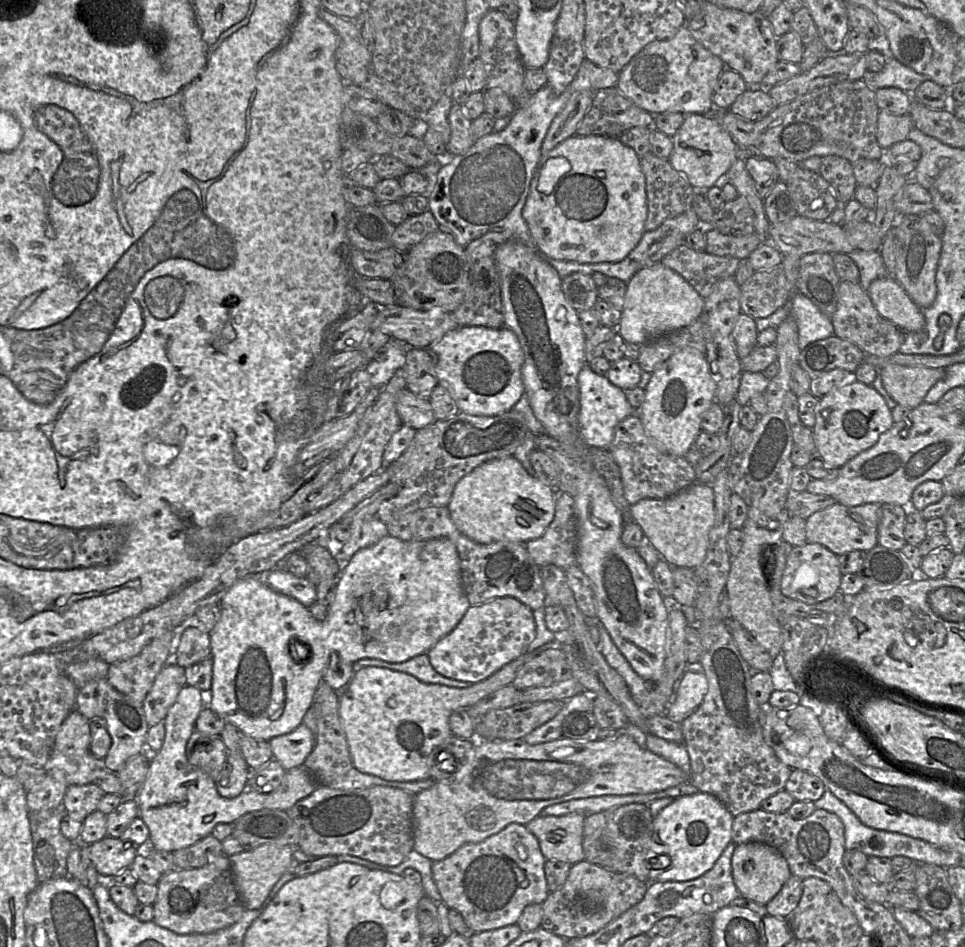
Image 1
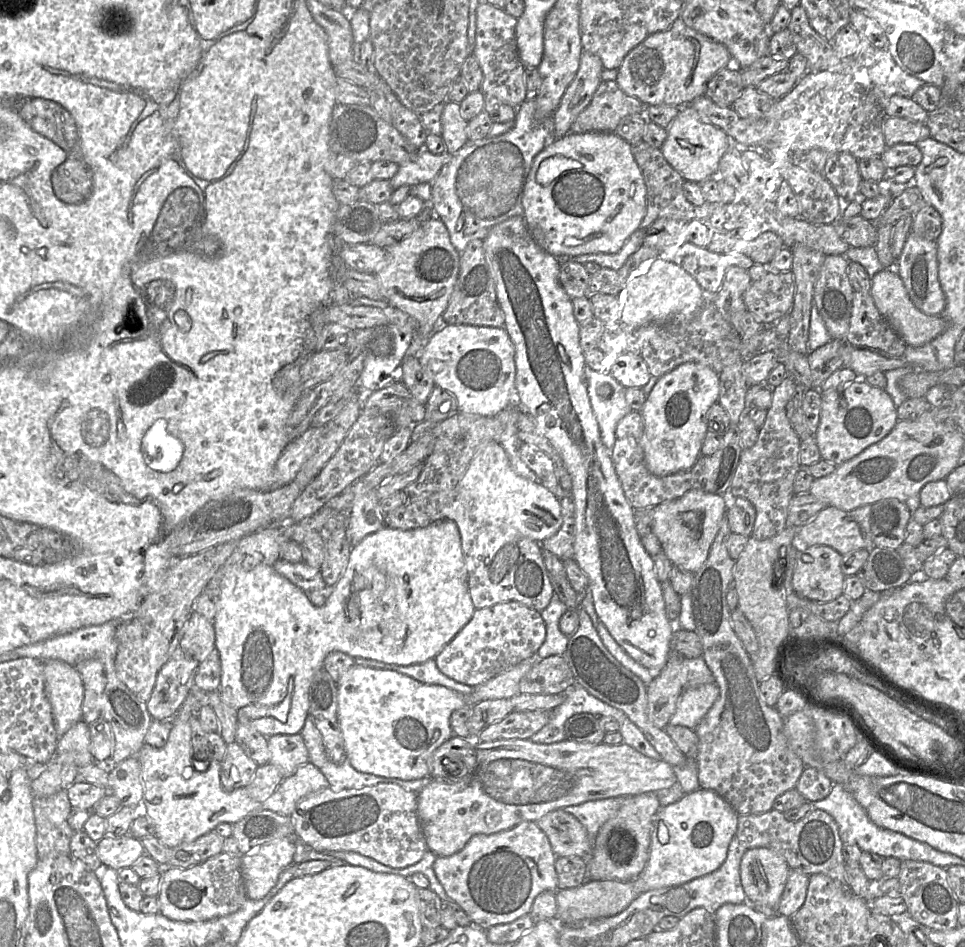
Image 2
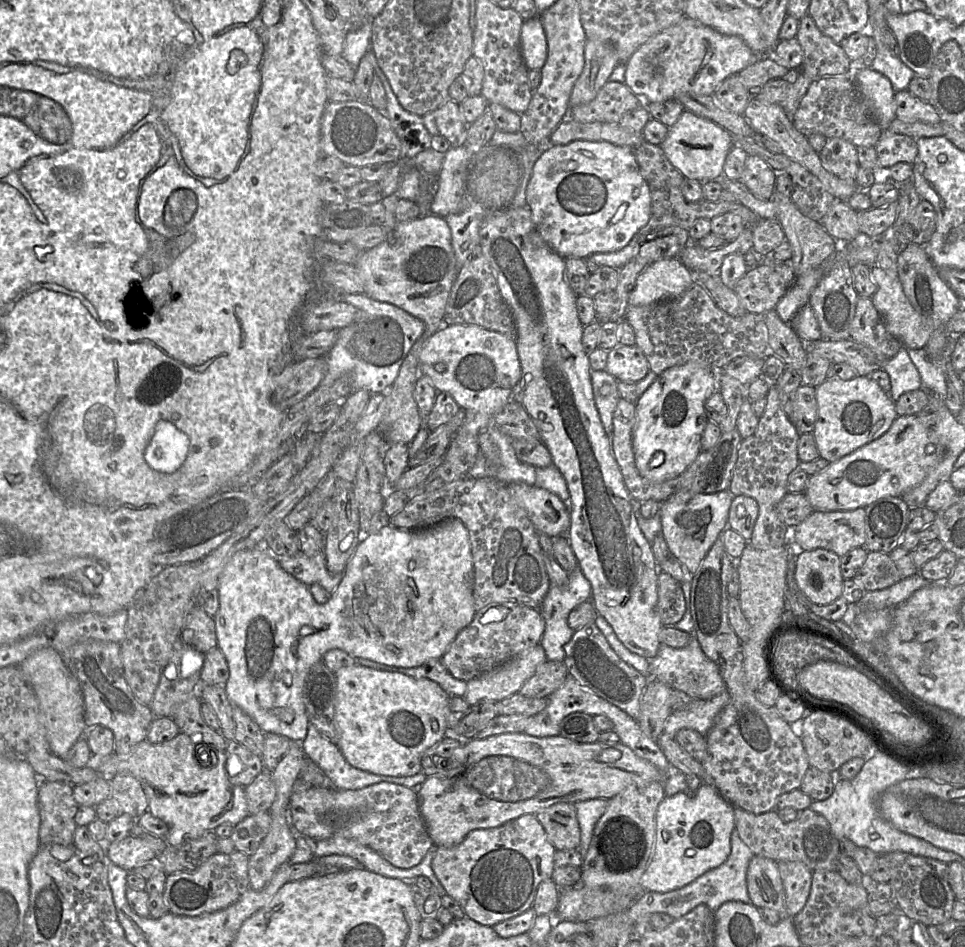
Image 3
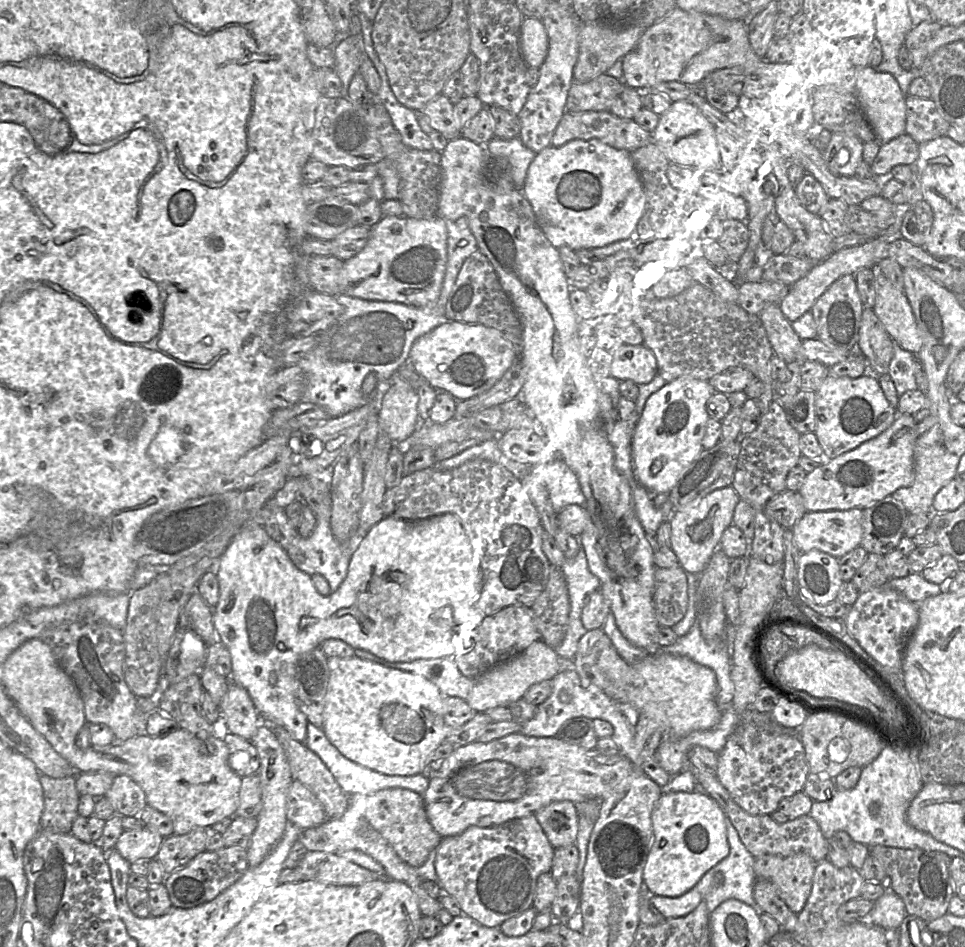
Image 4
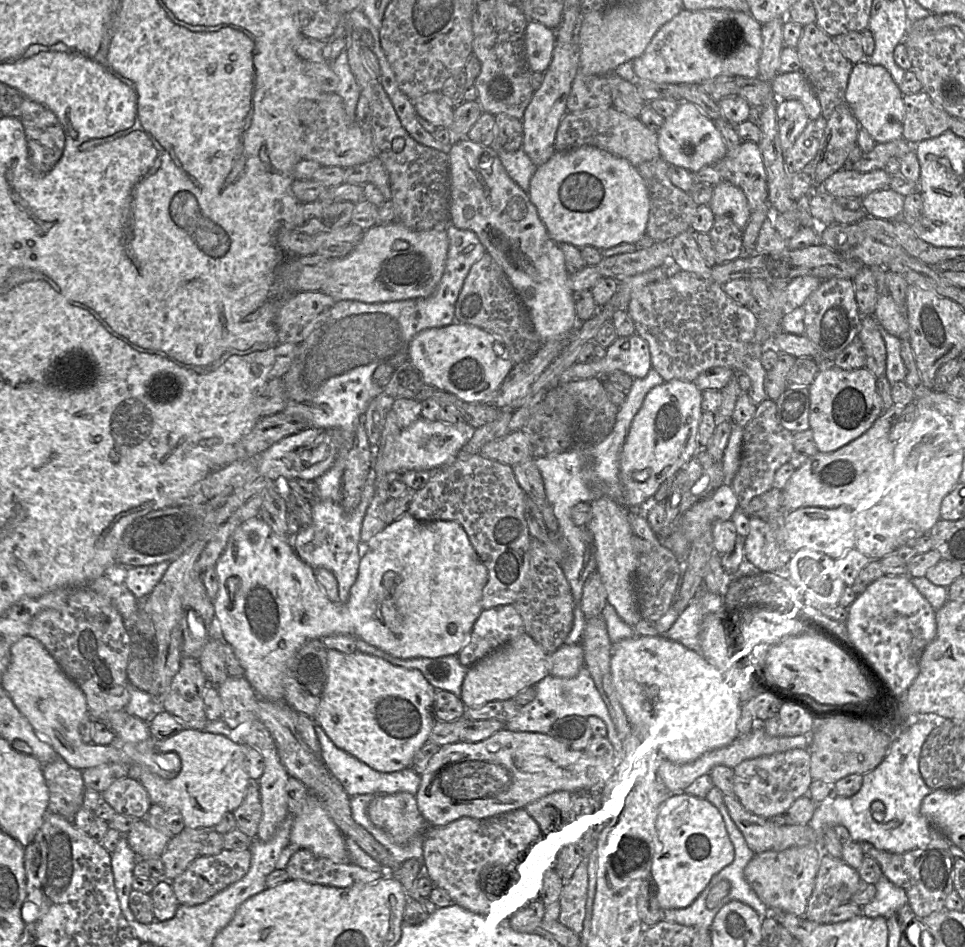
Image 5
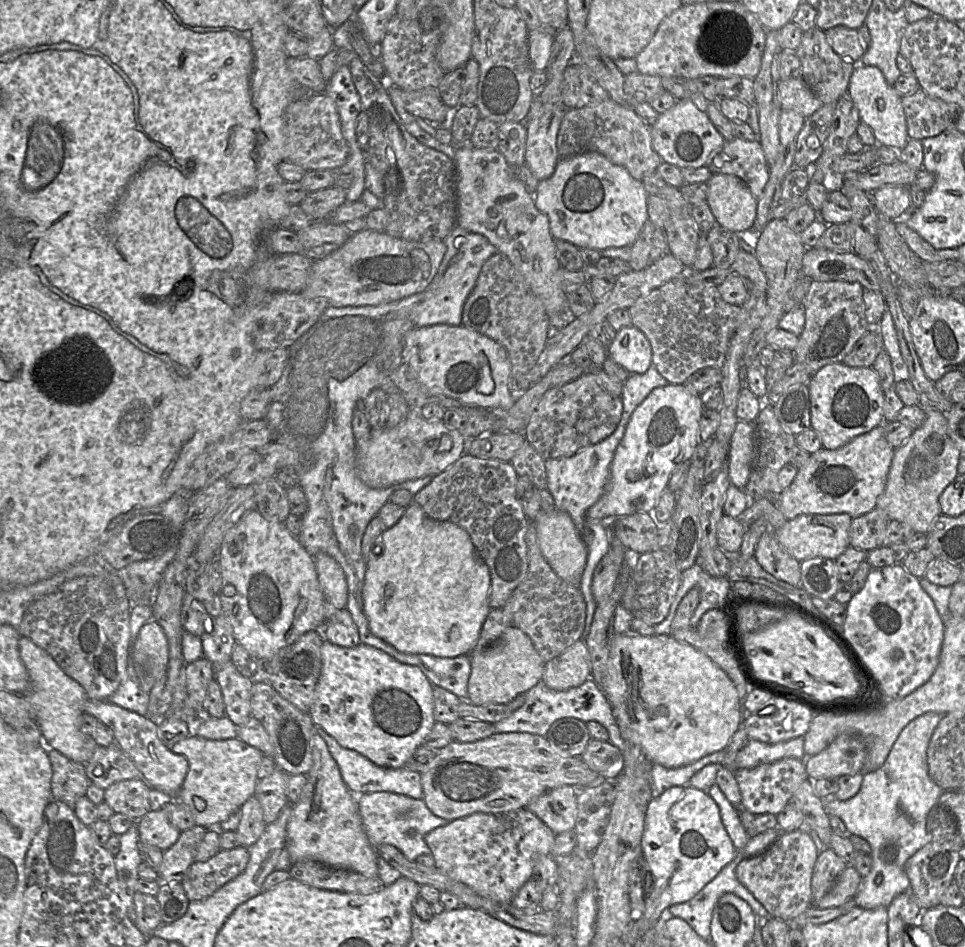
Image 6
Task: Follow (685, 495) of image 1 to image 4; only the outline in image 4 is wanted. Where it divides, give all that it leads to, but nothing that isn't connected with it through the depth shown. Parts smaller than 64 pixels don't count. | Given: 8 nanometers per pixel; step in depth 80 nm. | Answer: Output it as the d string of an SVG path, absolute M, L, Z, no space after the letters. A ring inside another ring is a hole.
M732 486L720 488L674 511L669 518L671 526L670 547L679 559L679 565L687 572L701 572L719 547L724 530L732 524L733 512L740 500Z

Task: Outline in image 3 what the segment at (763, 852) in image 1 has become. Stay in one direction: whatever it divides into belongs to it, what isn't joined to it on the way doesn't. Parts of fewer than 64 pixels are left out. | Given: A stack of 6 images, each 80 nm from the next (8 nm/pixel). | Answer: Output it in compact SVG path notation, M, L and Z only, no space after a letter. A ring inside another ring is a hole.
M754 855L747 867L746 883L749 897L755 907L774 910L781 919L790 917L776 861Z

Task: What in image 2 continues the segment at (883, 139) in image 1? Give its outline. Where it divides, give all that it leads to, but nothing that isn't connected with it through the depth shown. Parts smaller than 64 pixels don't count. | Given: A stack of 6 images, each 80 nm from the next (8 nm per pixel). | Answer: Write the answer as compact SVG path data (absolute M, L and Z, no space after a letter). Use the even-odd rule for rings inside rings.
M886 116L884 119L883 134L887 147L897 143L916 144L930 137L929 128L925 123L889 116Z

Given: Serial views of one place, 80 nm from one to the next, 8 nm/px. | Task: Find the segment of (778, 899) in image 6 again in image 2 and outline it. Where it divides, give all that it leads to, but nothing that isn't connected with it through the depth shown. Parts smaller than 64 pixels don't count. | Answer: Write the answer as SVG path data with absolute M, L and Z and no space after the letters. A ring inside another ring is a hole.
M791 869L784 892L776 907L777 914L791 917L804 904L809 886L809 875Z

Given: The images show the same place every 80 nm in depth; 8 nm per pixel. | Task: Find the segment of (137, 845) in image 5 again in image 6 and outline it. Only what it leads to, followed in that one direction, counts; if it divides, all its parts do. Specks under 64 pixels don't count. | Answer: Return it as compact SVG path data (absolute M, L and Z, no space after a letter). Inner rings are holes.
M157 794L154 798L156 803L153 809L136 821L139 841L166 851L177 841L181 831L169 822L166 812L158 807Z

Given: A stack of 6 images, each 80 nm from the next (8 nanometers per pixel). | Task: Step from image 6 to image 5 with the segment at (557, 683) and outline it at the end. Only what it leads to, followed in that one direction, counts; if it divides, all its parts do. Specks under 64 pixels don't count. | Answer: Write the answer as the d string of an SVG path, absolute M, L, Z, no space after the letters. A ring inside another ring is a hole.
M564 644L548 657L549 673L555 677L576 677L583 667L585 667L585 663L582 644Z

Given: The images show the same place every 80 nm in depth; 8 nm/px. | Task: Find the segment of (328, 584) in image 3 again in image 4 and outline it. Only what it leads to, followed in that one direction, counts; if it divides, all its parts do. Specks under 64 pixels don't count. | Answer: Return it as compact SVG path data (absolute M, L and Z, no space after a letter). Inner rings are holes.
M316 519L316 527L310 537L303 538L299 534L286 549L292 563L302 572L312 576L322 575L328 582L331 593L335 593L347 576L349 563L354 552L349 548L349 540L340 544L331 531L330 520Z

